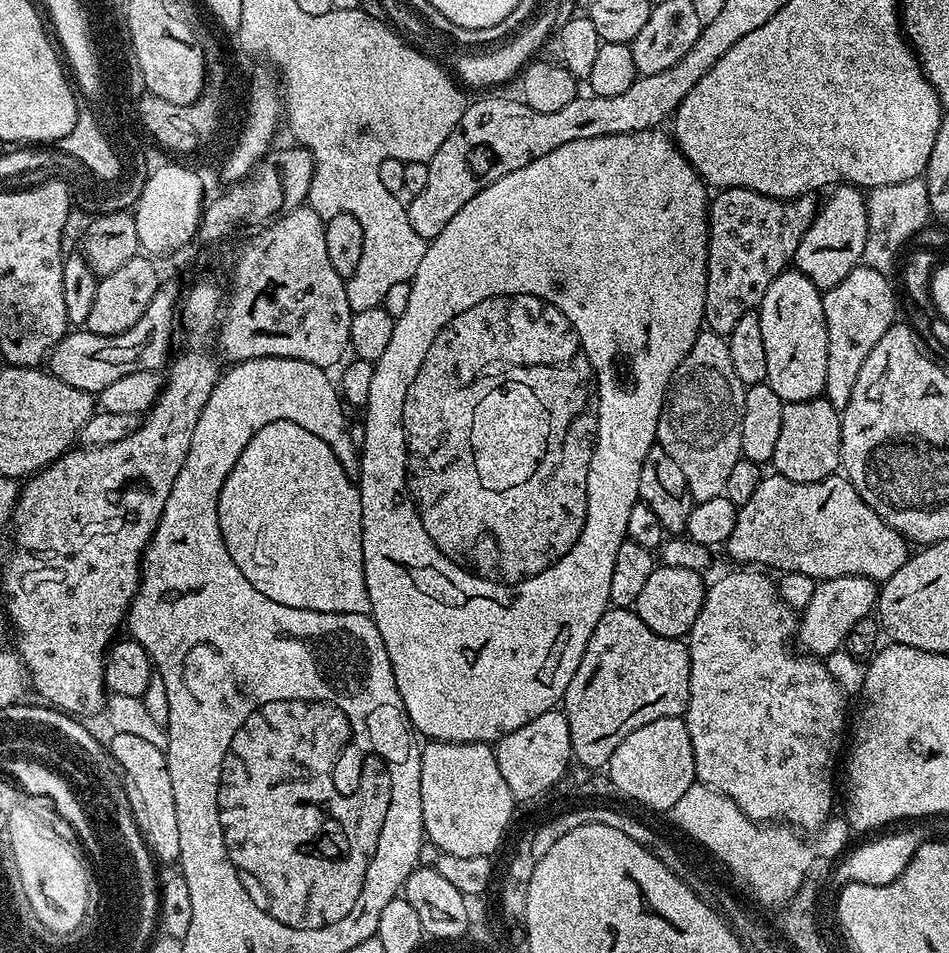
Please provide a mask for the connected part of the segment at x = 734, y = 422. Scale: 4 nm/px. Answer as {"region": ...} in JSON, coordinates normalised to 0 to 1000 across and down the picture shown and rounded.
{"region":[[[745,346],[739,347],[738,354],[731,359],[731,363],[727,363],[727,371],[723,371],[723,376],[714,384],[714,388],[710,388],[708,400],[704,403],[704,410],[700,412],[700,425],[695,431],[693,447],[691,448],[691,466],[698,472],[702,472],[702,476],[706,476],[706,481],[710,481],[710,486],[718,491],[719,497],[723,501],[723,510],[727,510],[730,526],[737,527],[764,519],[766,512],[763,511],[766,510],[767,503],[770,502],[771,494],[776,491],[776,486],[781,486],[780,469],[782,468],[782,430],[784,429],[785,406],[773,388],[773,379],[769,377],[766,356]]]}

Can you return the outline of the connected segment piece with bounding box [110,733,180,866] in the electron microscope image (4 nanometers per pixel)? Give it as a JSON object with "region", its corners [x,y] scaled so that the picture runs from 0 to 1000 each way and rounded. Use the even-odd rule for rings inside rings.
{"region":[[[131,769],[122,770],[116,786],[130,811],[130,826],[135,832],[140,858],[153,889],[170,908],[184,908],[190,900],[188,854],[183,850],[183,825],[179,825],[179,808],[174,787],[145,774],[144,771]]]}

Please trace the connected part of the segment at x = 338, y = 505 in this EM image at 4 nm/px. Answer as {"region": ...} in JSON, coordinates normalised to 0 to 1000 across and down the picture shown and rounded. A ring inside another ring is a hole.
{"region":[[[303,440],[283,441],[280,447],[276,447],[259,466],[258,472],[252,477],[247,492],[231,509],[228,525],[228,538],[231,546],[231,558],[238,571],[239,580],[243,589],[254,598],[272,623],[277,623],[293,635],[306,636],[307,639],[331,640],[337,643],[365,643],[389,645],[389,621],[386,619],[384,587],[381,586],[381,535],[378,511],[372,506],[370,498],[364,493],[348,468],[327,454],[321,448],[306,443]]]}

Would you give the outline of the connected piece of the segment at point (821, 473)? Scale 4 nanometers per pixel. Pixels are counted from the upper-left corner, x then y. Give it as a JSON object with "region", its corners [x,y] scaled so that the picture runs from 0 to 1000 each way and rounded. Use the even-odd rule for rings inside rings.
{"region":[[[870,418],[827,423],[824,430],[824,451],[811,484],[817,498],[832,502],[832,506],[862,506],[882,498],[885,485],[885,432]]]}

